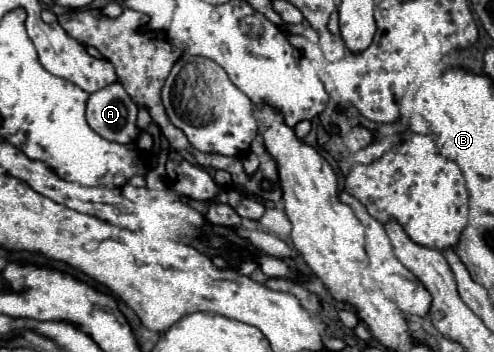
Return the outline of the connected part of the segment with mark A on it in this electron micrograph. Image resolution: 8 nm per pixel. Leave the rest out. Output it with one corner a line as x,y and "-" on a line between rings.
120,81
106,85
88,99
88,125
104,139
114,143
134,143
140,137
136,125
138,107
128,97

